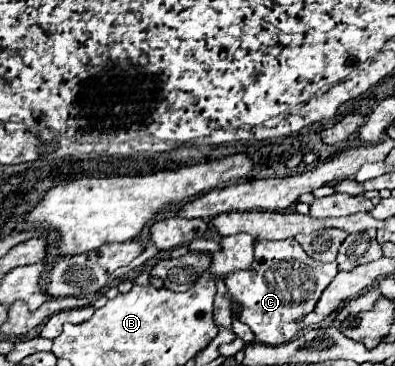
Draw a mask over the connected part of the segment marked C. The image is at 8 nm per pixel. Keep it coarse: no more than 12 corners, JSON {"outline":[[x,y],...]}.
{"outline":[[294,239],[224,277],[258,343],[282,345],[336,277]]}

